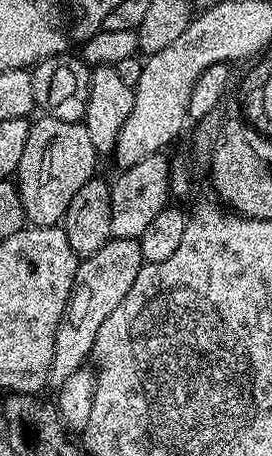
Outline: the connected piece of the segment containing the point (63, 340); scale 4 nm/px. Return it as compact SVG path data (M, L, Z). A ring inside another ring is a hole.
M113 237L98 252L83 259L73 280L70 303L66 305L66 316L60 320L56 330L56 344L53 346L53 360L50 365L49 383L62 386L73 372L80 370L93 353L96 333L100 325L124 300L129 288L144 265L138 239Z

